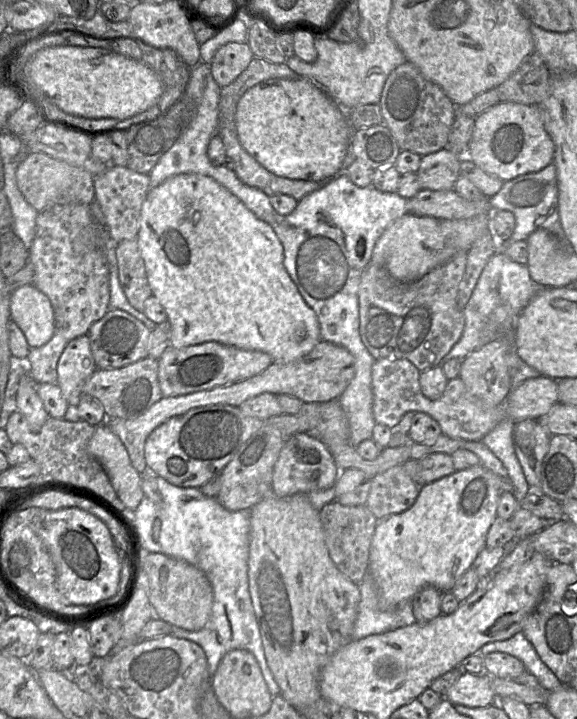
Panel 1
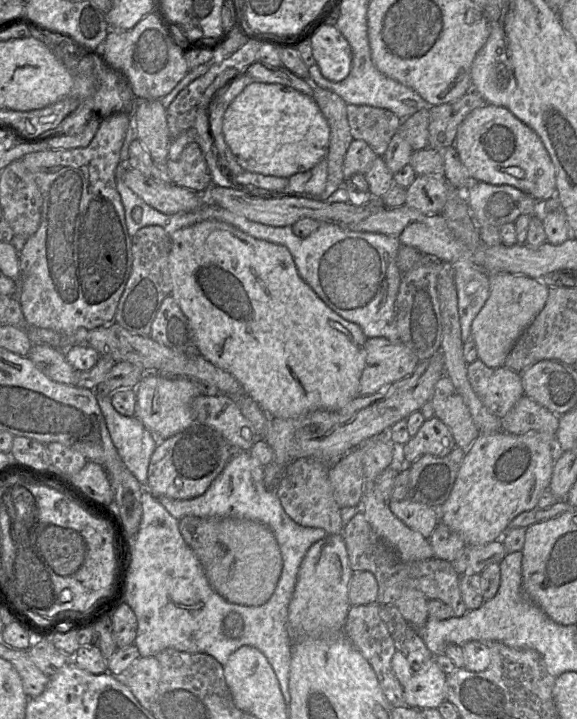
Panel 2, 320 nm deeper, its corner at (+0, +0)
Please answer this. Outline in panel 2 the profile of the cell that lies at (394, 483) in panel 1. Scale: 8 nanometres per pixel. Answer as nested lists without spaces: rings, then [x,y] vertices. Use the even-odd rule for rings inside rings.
[[[408,499],[389,500],[391,512],[411,530],[428,539],[438,524],[438,508]]]

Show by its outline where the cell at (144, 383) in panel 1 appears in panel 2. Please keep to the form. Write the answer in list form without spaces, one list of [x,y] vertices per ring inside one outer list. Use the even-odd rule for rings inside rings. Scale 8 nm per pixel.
[[[32,345],[31,350],[28,354],[28,358],[43,374],[45,374],[51,380],[59,383],[67,385],[76,385],[76,381],[78,381],[78,372],[83,372],[77,371],[68,363],[65,358],[64,351],[61,351],[49,345]]]

